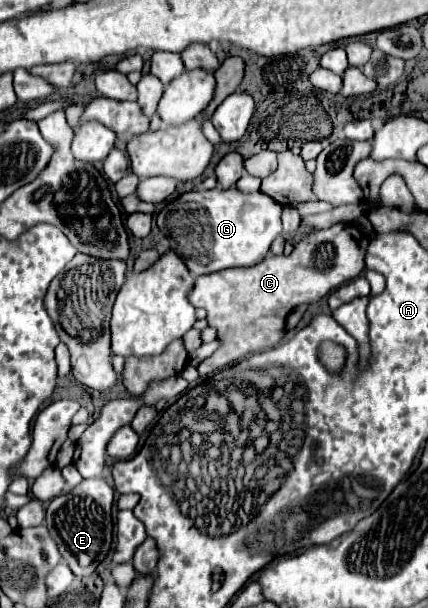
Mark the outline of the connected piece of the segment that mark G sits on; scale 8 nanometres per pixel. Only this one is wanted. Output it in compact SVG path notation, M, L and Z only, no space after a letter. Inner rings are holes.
M237 188L193 190L165 204L155 220L169 238L171 250L185 262L193 278L199 278L227 268L259 264L269 254L273 238L281 234L281 204L263 192L245 194Z

